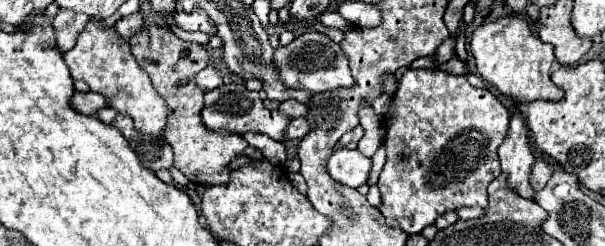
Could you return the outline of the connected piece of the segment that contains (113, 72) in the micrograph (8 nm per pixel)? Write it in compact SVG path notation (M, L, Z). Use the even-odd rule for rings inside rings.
M91 18L85 32L77 38L75 48L65 56L73 80L85 80L91 92L99 92L107 98L107 106L119 114L127 114L135 122L135 130L149 136L161 136L165 130L167 106L155 92L149 76L137 66L129 42L123 40L113 28L103 28L99 18Z

